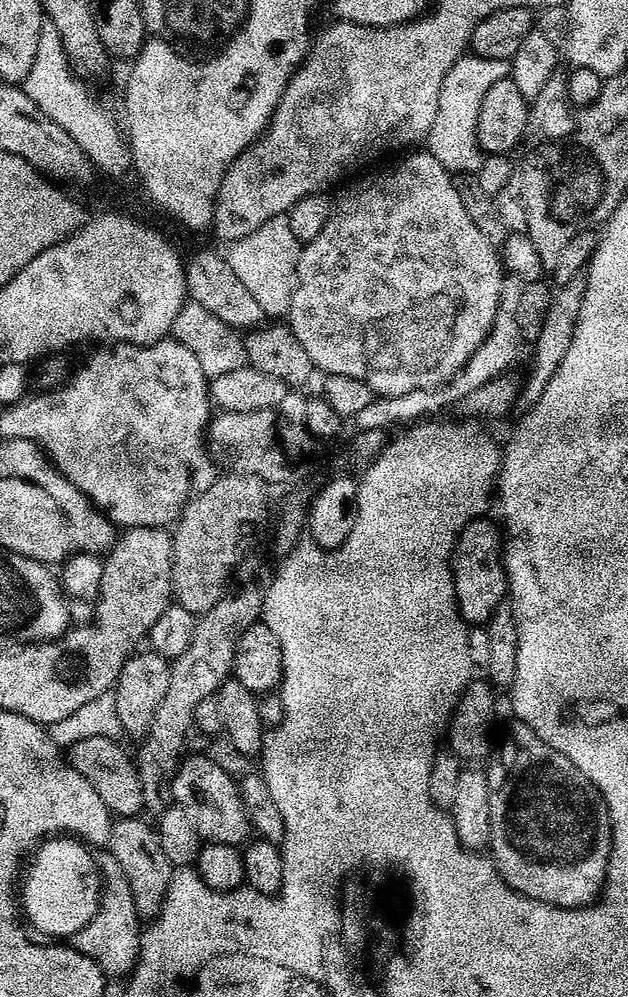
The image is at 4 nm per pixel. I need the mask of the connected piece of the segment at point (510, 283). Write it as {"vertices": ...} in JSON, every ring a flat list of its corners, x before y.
{"vertices":[[505,275,494,326,482,346,474,352,472,357,466,362,464,369,453,380,448,381,446,384,441,384,438,388,410,390,410,394,376,396,370,406,366,406,355,416,355,427,359,430,378,430,379,428,391,430,395,424,408,426,413,422,420,422,425,418,435,417,432,416,435,412,440,412,443,408,451,409,462,398,466,398,466,394,478,390,478,386,486,386,486,382,505,375,511,369,508,367,520,356,520,344,523,345,525,343,525,338,518,322,518,305,522,303,523,289,524,284,517,276]]}

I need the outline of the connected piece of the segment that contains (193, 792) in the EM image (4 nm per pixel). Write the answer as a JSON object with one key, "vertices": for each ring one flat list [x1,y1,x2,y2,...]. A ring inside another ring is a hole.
{"vertices":[[188,754,181,759,180,769,174,778,172,799,188,811,194,822,198,822,198,830,205,841,243,845,250,836,250,821,248,809,240,797,240,785,234,776,232,780,231,774,218,761,210,757,208,754]]}

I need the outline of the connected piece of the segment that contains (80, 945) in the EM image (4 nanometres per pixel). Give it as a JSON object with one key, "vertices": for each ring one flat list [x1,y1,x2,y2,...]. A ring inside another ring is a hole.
{"vertices":[[110,851,101,852,96,856,96,866,102,877,100,902,94,918,90,918,90,922,83,924,70,938,70,946,99,964,105,977,124,978,136,967,136,961,140,958,142,918,134,904,130,882,126,882,126,874,122,874,122,866,118,866,118,858,114,858]]}

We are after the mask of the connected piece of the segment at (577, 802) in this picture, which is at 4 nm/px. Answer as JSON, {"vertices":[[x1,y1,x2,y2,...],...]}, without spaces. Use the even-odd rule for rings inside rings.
{"vertices":[[512,722,512,725,509,726,508,737,505,738,504,745,501,748,499,745,495,760,496,765,490,768,488,772,490,826,492,827,490,856,496,865,496,869,500,872,500,877,520,896,534,898,546,906,584,910,587,909,589,904,595,904,608,879,608,860,612,856,612,818,608,813,608,806,599,788,594,786,594,782,590,782,590,778,586,778,586,774,582,774,582,770,578,770,578,766,574,766,574,762,570,762,570,758,566,758,566,754,554,750,554,746,547,744,543,736,534,730,530,730,530,726,519,722]]}

